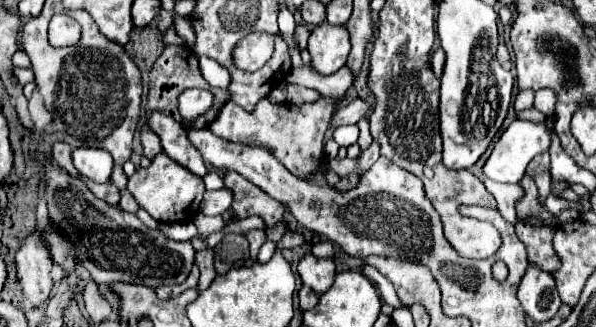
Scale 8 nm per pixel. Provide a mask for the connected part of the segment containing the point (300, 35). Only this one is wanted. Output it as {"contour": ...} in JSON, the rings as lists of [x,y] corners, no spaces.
{"contour":[[[299,23],[299,25],[295,27],[293,39],[295,39],[295,43],[297,43],[299,51],[305,51],[305,49],[307,49],[307,39],[309,39],[309,27],[307,27],[307,25],[303,25],[303,23]]]}

